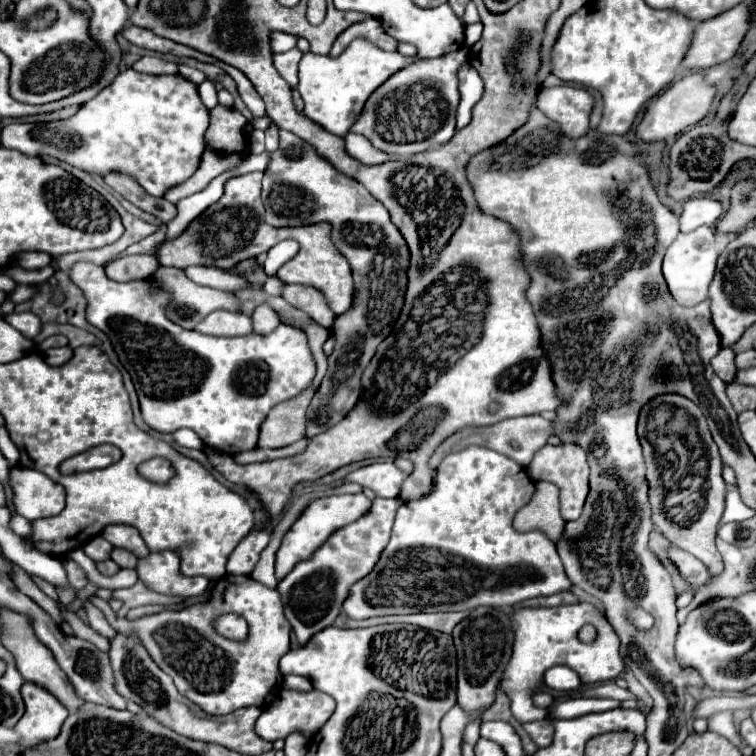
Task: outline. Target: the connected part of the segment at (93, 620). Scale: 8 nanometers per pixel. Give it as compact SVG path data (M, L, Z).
M86 602L84 608L86 608L86 612L88 612L88 622L90 622L90 626L92 626L100 636L112 640L112 638L116 636L116 630L106 622L104 614L102 614L96 606L92 606L92 602Z

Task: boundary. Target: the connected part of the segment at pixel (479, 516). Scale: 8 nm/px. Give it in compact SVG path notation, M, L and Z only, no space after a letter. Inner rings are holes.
M466 448L448 454L436 470L432 492L420 500L404 502L398 508L384 556L378 560L370 576L352 584L342 610L354 620L386 614L460 612L478 606L512 606L528 598L570 590L572 582L564 572L554 542L542 532L520 534L512 528L514 514L532 498L532 494L534 482L528 478L526 470L498 452Z

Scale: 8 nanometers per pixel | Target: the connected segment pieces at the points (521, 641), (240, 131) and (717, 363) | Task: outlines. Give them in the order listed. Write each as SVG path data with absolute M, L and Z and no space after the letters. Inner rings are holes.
M582 602L582 604L556 606L556 608L520 608L514 610L512 622L516 632L514 652L502 676L500 686L510 696L512 702L510 710L518 722L536 722L546 718L548 712L532 704L534 688L538 682L542 682L544 670L558 664L566 664L568 668L578 672L584 684L594 684L594 682L614 680L616 676L620 676L624 668L624 662L618 656L618 646L620 646L618 636L614 634L608 620L592 604ZM584 624L592 624L598 632L596 640L590 644L582 644L576 636Z
M218 104L210 111L206 146L222 154L246 152L246 132L244 132L246 122L248 120L238 110Z
M721 348L720 352L711 360L714 372L726 384L730 384L732 378L736 376L736 367L734 365L735 355L731 348ZM720 357L723 357L723 359L720 360Z

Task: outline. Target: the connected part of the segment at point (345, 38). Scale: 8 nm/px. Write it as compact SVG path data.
M366 18L366 20L360 20L360 22L356 22L356 24L352 24L350 28L346 28L346 30L336 38L336 42L334 42L332 50L330 50L330 56L332 56L332 58L340 56L342 50L348 46L348 42L352 42L354 38L366 38L366 40L374 42L378 48L388 50L388 52L398 50L398 42L382 30L380 22L374 20L374 18Z

